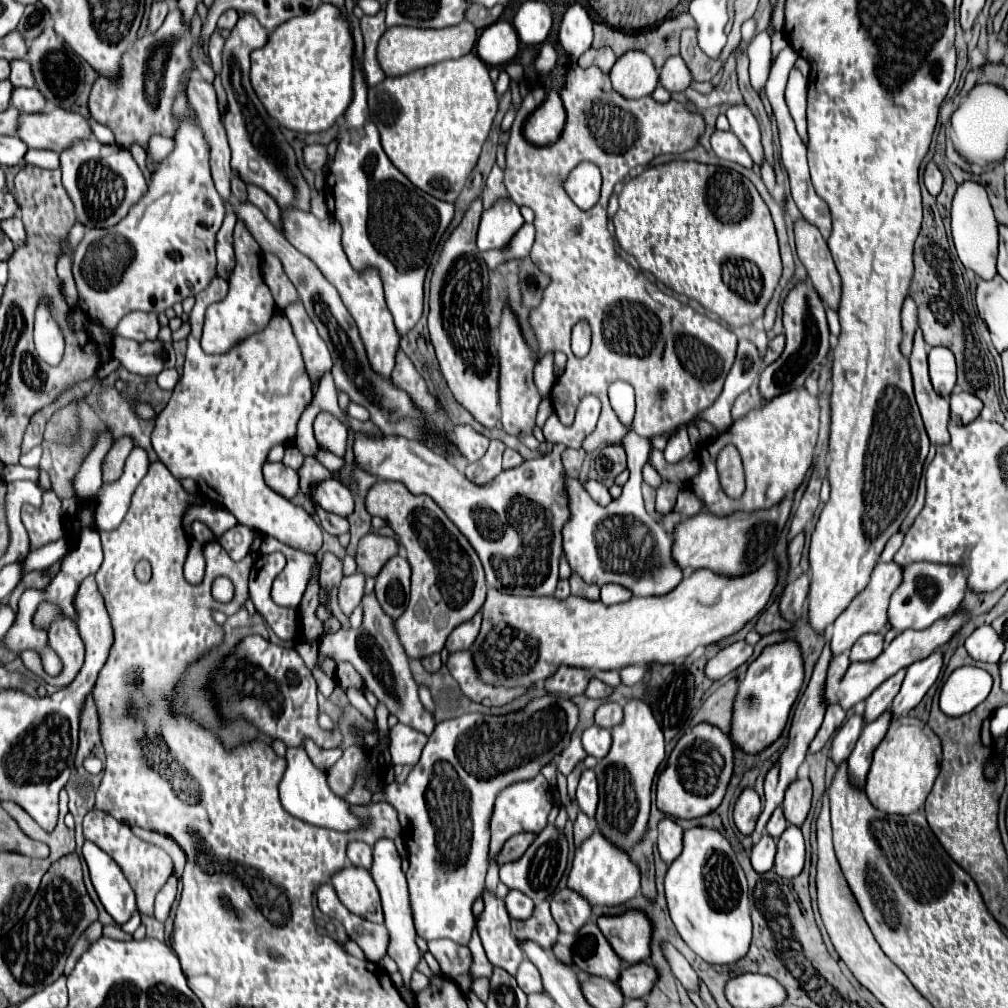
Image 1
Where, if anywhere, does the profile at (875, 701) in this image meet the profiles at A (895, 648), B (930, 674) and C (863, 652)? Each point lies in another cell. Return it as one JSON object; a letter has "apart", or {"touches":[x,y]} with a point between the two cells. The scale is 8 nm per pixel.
{"A":{"touches":[881,684]},"B":{"touches":[898,689]},"C":"apart"}

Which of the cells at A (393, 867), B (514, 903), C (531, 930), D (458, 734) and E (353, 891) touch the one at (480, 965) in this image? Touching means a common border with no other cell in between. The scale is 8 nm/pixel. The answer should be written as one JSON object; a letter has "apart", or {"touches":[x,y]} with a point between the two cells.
{"A":"apart","B":"apart","C":"apart","D":{"touches":[470,936]},"E":"apart"}

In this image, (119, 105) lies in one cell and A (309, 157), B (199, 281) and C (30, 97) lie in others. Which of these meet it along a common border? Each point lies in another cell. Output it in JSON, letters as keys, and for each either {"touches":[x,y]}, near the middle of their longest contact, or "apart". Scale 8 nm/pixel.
{"A":"apart","B":{"touches":[171,113]},"C":"apart"}

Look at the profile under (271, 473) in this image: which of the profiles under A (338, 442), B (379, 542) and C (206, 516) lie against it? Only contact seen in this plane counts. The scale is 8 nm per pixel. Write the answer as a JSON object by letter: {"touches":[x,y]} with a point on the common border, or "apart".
{"A":"apart","B":"apart","C":"apart"}

